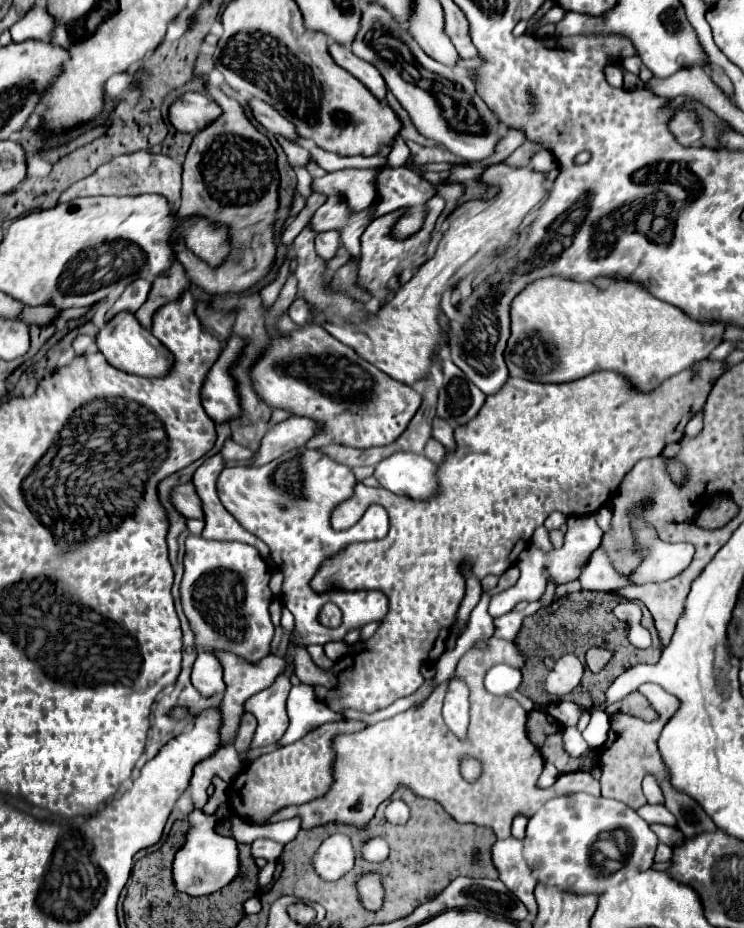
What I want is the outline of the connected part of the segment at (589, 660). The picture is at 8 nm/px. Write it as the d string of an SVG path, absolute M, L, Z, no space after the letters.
M592 647L586 653L586 665L588 667L604 667L610 661L610 651L602 649L602 647Z

